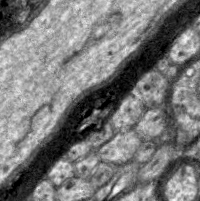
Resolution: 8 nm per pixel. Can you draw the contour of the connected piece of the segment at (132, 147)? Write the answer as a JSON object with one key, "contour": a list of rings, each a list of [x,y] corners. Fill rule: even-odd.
{"contour":[[[133,128],[128,131],[118,131],[96,150],[96,154],[100,161],[121,166],[132,161],[141,142]]]}

